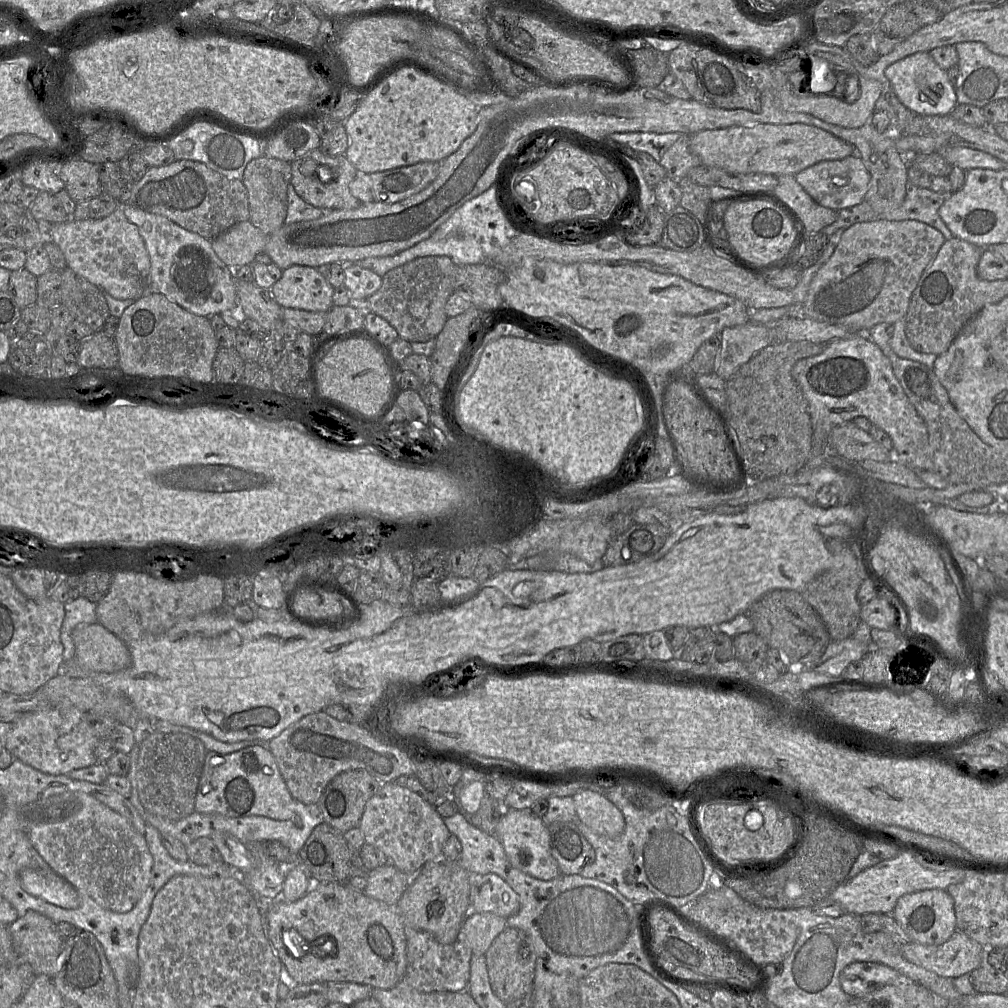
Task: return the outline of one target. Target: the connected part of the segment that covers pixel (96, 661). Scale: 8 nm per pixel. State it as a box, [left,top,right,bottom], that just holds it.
[72,623,131,673]

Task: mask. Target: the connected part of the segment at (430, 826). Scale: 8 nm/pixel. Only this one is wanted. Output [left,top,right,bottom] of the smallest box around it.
[359,782,451,874]

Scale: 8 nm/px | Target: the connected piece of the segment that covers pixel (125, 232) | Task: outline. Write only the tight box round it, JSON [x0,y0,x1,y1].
[49,206,150,300]

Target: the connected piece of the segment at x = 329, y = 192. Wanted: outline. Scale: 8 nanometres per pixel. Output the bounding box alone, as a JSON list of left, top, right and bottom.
[290,148,361,210]

